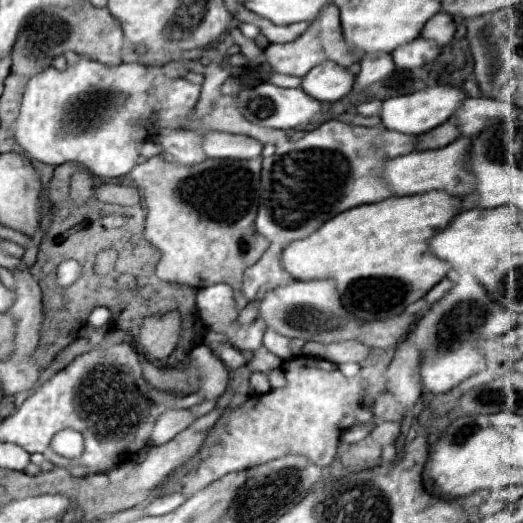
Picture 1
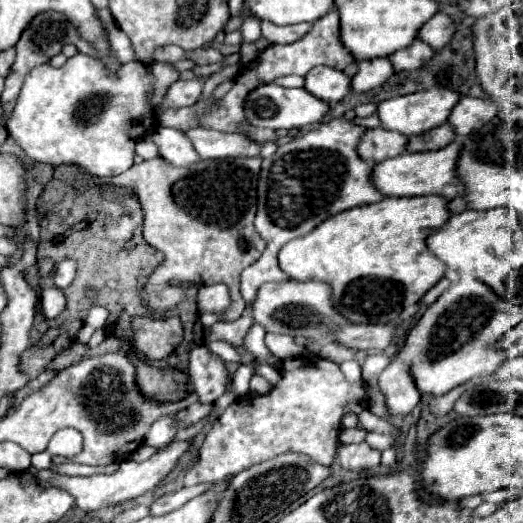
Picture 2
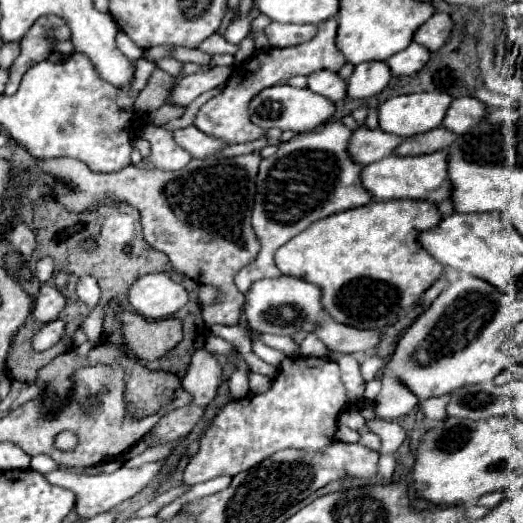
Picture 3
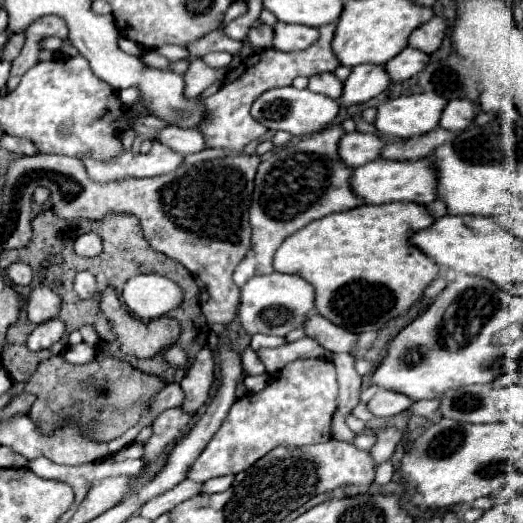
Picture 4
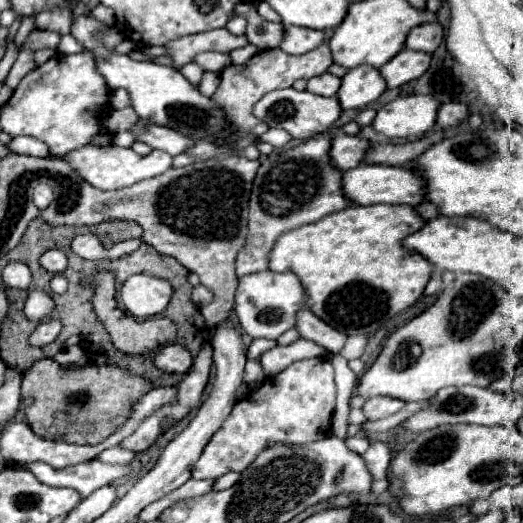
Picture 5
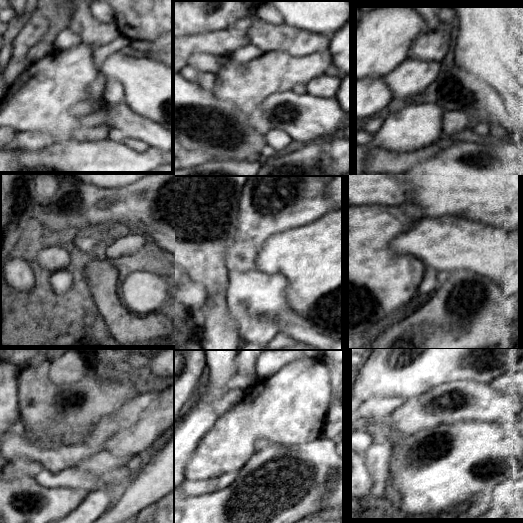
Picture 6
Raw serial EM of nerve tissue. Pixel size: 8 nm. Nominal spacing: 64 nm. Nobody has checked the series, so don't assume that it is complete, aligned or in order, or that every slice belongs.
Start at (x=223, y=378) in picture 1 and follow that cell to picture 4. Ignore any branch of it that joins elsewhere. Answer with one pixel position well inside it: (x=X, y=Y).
(x=197, y=385)

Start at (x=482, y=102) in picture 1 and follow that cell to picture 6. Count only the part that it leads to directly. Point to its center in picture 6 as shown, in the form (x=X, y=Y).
(x=452, y=121)

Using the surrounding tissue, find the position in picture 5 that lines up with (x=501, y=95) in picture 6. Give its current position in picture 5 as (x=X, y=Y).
(x=493, y=87)

